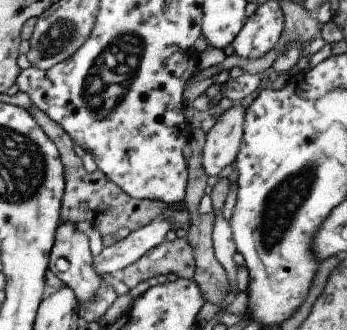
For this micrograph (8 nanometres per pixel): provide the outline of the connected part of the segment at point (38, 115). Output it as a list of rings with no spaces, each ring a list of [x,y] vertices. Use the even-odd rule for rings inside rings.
[[[32,105],[27,108],[33,117],[40,123],[40,126],[48,132],[48,136],[57,144],[60,156],[65,168],[66,192],[61,210],[61,219],[63,222],[81,223],[88,221],[90,228],[98,227],[100,235],[116,232],[121,228],[129,228],[130,231],[147,225],[149,222],[160,217],[167,204],[157,200],[136,200],[125,195],[121,188],[117,187],[112,181],[108,180],[103,173],[95,170],[91,173],[85,171],[83,159],[75,153],[75,142],[65,128],[51,119],[45,111]]]

